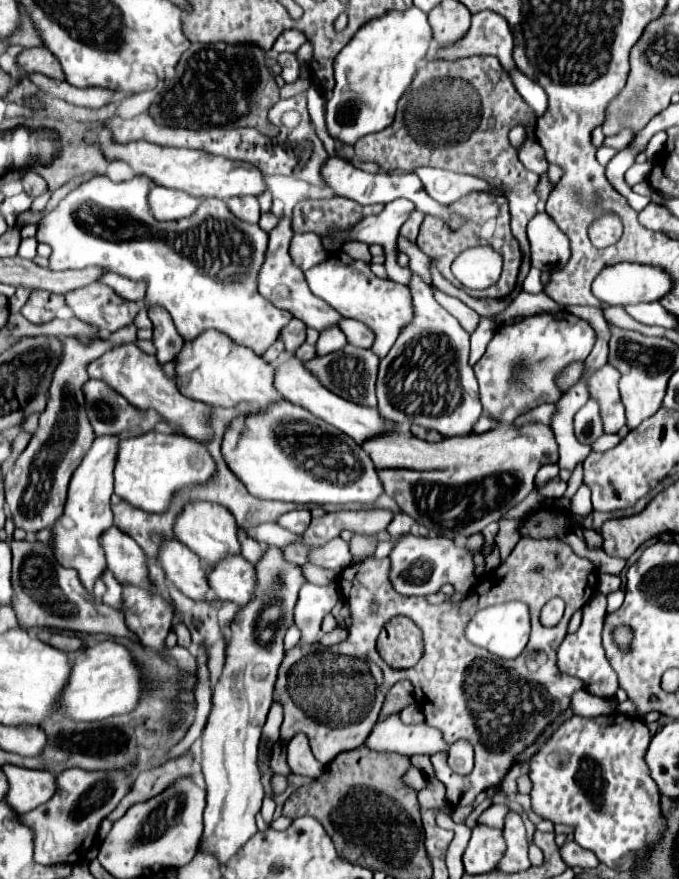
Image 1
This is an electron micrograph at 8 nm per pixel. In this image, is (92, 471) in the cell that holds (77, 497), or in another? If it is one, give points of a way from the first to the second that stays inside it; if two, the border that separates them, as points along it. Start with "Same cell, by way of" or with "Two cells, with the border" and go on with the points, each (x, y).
Same cell, by way of (89, 487)

